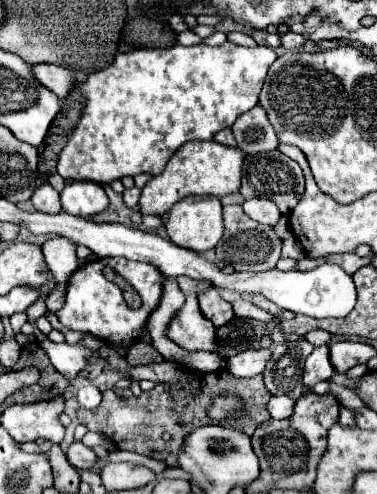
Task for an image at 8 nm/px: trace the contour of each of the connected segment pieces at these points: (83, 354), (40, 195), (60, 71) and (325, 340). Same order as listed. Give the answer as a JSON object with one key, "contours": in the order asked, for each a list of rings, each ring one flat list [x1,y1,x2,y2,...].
{"contours":[[[27,322,21,327,21,333,29,335,33,334,43,349,47,353,47,357,51,359,53,367,67,379,67,389,65,389,65,399,71,399,75,395,73,391,73,383,79,377,79,373,85,369,85,365,89,363,93,349,83,347,83,345,69,345,69,343,53,343,47,339,47,335,43,335,41,331,33,324]],[[43,183,41,187,37,187,35,193,33,193,33,197,31,197,31,201,33,201,35,209,41,211,41,213,51,213,51,215,61,213,59,193,49,183]],[[39,63,39,65,31,65,33,69,33,77,47,87,51,93,55,93,59,99,67,97,69,91,73,89,73,81,75,77,71,75,69,69,61,67,61,65,49,65,49,63]],[[315,329,315,331,307,333,305,339,309,339,315,347,319,347,319,345,329,345,329,343,331,343,331,333,321,331,321,329]]]}

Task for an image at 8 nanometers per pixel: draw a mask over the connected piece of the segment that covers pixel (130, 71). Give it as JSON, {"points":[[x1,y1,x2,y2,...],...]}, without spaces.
{"points":[[225,41,219,47,207,45,173,45,165,49,135,49,115,55,113,63,95,71,81,85,85,95,85,109,79,125,59,153,57,173,67,181,93,181,107,185,125,175,159,175,171,155,187,141,211,139,217,131,231,127,235,119,259,101,267,69,277,59,271,47,241,47]]}

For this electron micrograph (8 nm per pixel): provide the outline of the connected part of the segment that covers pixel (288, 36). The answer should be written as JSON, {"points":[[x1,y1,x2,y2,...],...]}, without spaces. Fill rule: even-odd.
{"points":[[287,31,281,35,281,47,285,47,285,49,299,49,303,45,303,41,305,41,305,37,297,35,293,31]]}

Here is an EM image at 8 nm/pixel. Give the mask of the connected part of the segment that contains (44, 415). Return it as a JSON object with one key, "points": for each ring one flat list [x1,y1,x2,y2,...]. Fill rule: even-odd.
{"points":[[55,397,51,401,39,401,39,403,27,403,27,405,13,405,7,407,1,415,1,427,7,429,7,433,17,441,17,443,27,443,27,441,39,441,45,439,49,443,61,443,65,437,65,427,59,421,59,415,65,409,65,399]]}

